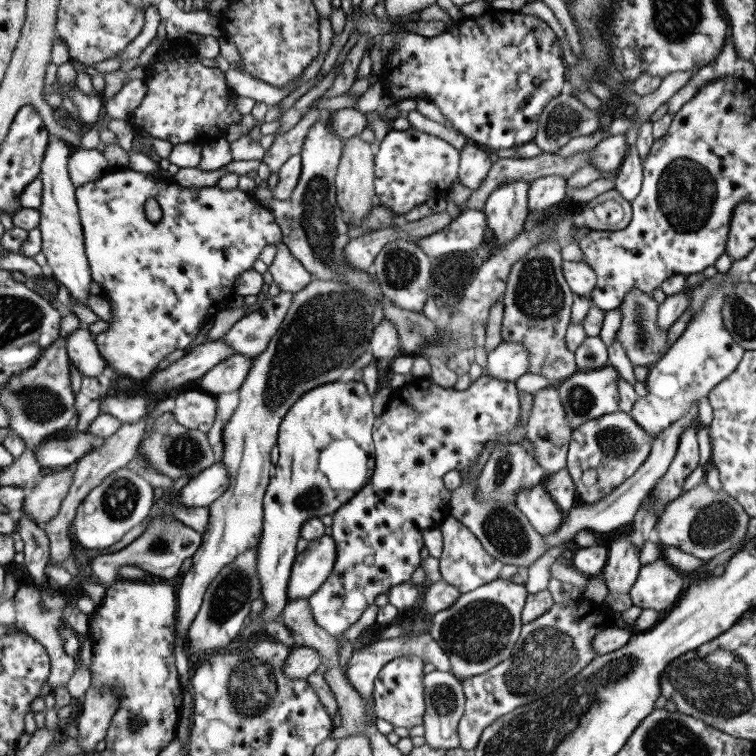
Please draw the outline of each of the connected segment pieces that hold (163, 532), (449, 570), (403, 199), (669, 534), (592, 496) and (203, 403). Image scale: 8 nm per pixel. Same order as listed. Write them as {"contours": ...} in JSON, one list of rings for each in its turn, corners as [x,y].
{"contours":[[[[156,518],[131,544],[124,546],[118,552],[93,556],[88,565],[95,576],[102,581],[102,586],[105,589],[118,579],[117,571],[124,565],[136,566],[148,574],[167,580],[177,576],[183,560],[195,554],[200,541],[201,535],[180,524],[177,520]]],[[[449,516],[442,521],[438,529],[442,537],[442,554],[439,556],[441,580],[454,586],[460,594],[465,594],[498,578],[503,563],[485,553],[475,536],[459,520]]],[[[409,127],[403,131],[389,129],[377,146],[374,157],[375,203],[404,215],[411,208],[429,202],[437,192],[445,190],[458,176],[459,151],[445,140]]],[[[701,480],[691,490],[682,492],[659,515],[655,522],[655,538],[658,548],[673,546],[685,554],[691,554],[699,560],[709,562],[710,559],[738,544],[747,532],[749,518],[743,508],[727,496],[725,491],[711,490],[705,480]]],[[[621,410],[590,418],[572,429],[566,452],[566,467],[578,503],[593,505],[631,477],[650,453],[653,439],[629,413]]],[[[193,385],[188,386],[178,391],[174,397],[174,421],[185,428],[200,430],[206,434],[215,422],[216,406],[213,394],[198,390]]]]}

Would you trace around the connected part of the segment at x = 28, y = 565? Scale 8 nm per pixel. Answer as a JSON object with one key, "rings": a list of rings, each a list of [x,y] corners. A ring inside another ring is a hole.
{"rings":[[[21,514],[19,516],[19,536],[23,541],[21,552],[24,555],[25,572],[34,585],[45,585],[43,570],[48,564],[48,541],[44,530],[39,528],[35,522],[31,522],[29,516]]]}

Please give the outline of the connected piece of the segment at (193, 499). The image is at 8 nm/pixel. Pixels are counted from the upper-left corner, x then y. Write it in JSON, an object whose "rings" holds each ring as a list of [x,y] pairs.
{"rings":[[[222,462],[204,468],[192,476],[179,490],[179,503],[183,507],[209,507],[227,490],[228,474]]]}

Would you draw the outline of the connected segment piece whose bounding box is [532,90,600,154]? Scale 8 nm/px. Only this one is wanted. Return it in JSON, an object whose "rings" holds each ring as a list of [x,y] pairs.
{"rings":[[[564,90],[543,107],[532,142],[543,153],[555,154],[571,138],[593,134],[598,130],[597,111],[587,109]]]}

